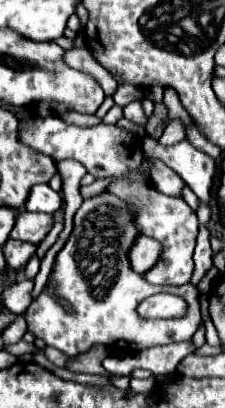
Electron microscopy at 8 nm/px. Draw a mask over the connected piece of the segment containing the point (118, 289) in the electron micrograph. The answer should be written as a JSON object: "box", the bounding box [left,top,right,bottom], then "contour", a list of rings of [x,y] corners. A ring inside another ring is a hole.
{"box":[26,192,202,356],"contour":[[[110,192],[86,198],[74,216],[74,230],[66,246],[56,256],[48,286],[26,310],[28,330],[66,356],[88,352],[94,344],[128,348],[128,352],[136,354],[144,348],[152,348],[156,334],[156,320],[142,320],[136,314],[138,304],[152,294],[168,292],[182,296],[190,304],[190,314],[182,320],[170,320],[170,324],[162,320],[162,344],[192,338],[202,322],[198,288],[192,284],[152,286],[142,274],[134,272],[128,254],[138,236],[140,230],[136,226],[136,208],[132,204]],[[60,300],[68,302],[72,312],[66,312]]]}

